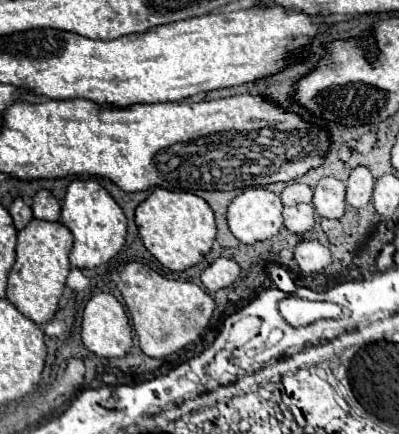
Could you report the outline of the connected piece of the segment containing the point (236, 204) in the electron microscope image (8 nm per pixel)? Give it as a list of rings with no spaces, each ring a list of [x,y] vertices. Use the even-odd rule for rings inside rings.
[[[265,187],[241,191],[227,207],[227,225],[237,241],[253,245],[279,233],[283,227],[281,197]]]

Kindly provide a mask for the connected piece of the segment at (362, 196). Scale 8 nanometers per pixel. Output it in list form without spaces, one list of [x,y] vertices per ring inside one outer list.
[[[355,167],[347,179],[347,203],[351,207],[365,207],[371,201],[375,179],[367,167]]]

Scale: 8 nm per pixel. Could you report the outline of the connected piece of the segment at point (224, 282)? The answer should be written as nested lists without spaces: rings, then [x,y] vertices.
[[[215,259],[203,273],[201,283],[207,291],[219,291],[229,287],[239,277],[239,265],[233,259]]]

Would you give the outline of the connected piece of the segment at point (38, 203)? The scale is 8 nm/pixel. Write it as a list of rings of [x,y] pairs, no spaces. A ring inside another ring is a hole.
[[[47,189],[37,191],[37,195],[33,197],[31,209],[33,209],[35,219],[43,219],[43,221],[59,221],[61,219],[61,207]]]

